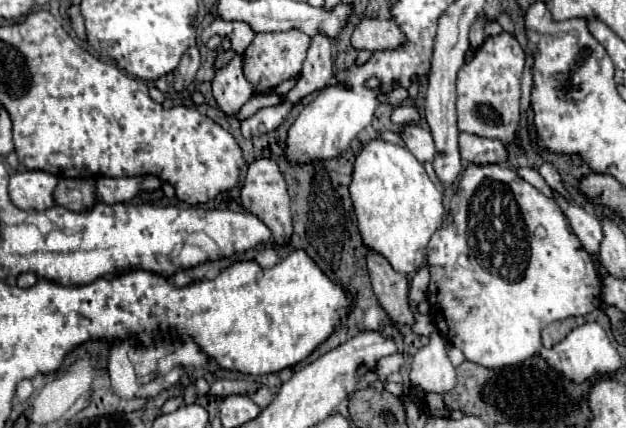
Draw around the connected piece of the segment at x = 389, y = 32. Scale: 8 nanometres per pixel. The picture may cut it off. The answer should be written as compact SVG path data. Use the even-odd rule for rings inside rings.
M361 19L351 35L351 45L355 51L377 51L377 49L391 49L403 43L403 35L391 19Z

